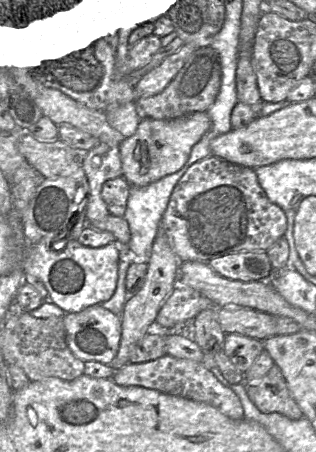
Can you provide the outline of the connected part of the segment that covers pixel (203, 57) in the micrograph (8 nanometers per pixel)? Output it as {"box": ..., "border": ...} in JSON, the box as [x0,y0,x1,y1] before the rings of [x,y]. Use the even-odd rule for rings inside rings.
{"box":[135,46,221,120],"border":[[[211,46],[196,47],[184,66],[159,93],[135,100],[140,119],[171,120],[195,112],[207,112],[215,101],[221,85],[221,62],[218,52]]]}

